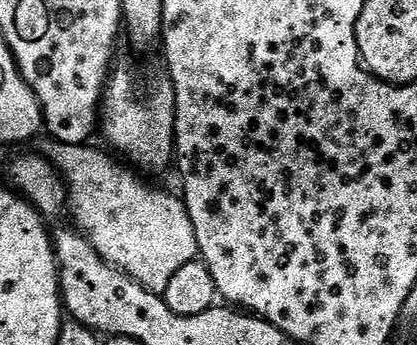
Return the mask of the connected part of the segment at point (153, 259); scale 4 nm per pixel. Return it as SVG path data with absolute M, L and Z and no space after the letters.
M50 137L44 140L37 151L55 168L65 184L65 203L69 208L69 215L71 211L72 221L76 223L72 224L106 263L112 263L118 271L123 271L145 289L163 293L169 285L170 278L183 265L200 258L193 221L187 212L186 203L178 194L154 191L149 184L138 179L140 176L130 166L124 165L118 158L110 159L105 152L98 151L97 148L91 147L92 145L60 143Z

